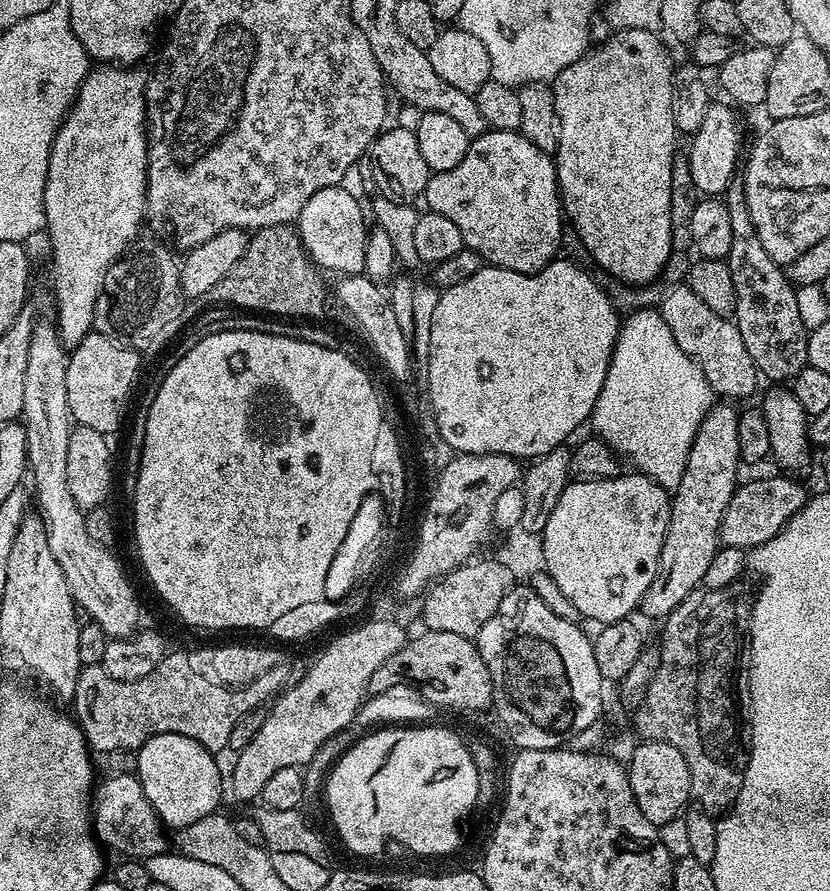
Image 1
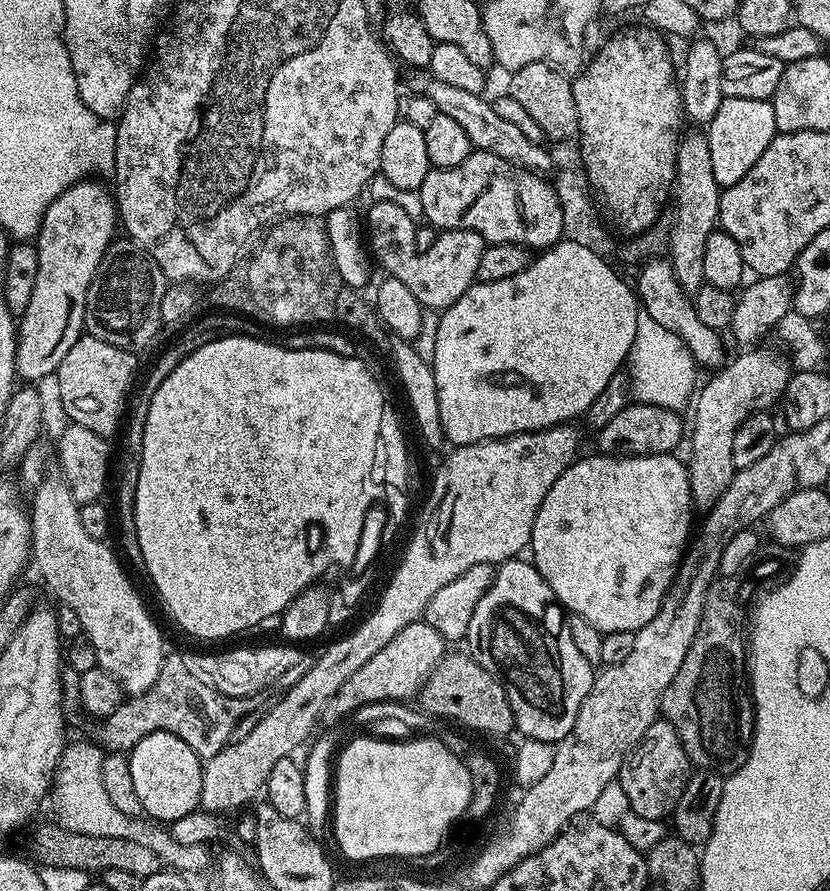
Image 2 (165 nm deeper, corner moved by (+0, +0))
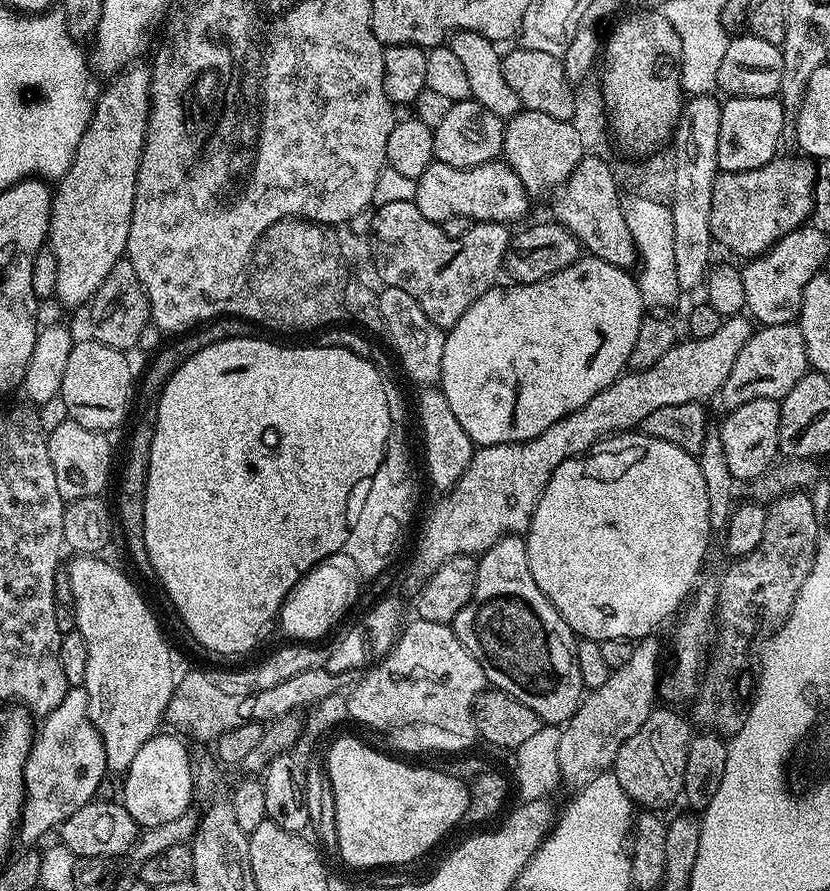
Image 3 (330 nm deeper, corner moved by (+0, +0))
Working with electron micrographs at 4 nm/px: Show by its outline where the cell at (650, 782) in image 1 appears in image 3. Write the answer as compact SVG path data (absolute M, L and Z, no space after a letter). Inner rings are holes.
M668 706L657 707L650 714L650 718L646 718L646 722L642 722L642 730L638 730L638 734L626 738L622 750L618 750L616 755L614 771L618 782L624 791L625 797L629 801L633 800L634 803L640 804L636 806L639 806L641 809L661 810L660 808L668 808L676 799L681 799L684 791L686 758L688 748L694 737L694 728L691 723L688 725L676 712L679 711L673 710Z

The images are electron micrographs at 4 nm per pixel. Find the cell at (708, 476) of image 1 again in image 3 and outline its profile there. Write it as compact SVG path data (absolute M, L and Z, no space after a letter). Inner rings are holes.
M799 323L778 326L765 324L757 327L742 350L738 350L734 370L730 370L730 378L726 378L718 396L719 399L724 399L725 409L728 410L742 406L754 398L779 402L786 394L790 394L790 390L794 390L794 382L798 382L798 378L802 378L809 370L806 342L800 333Z

